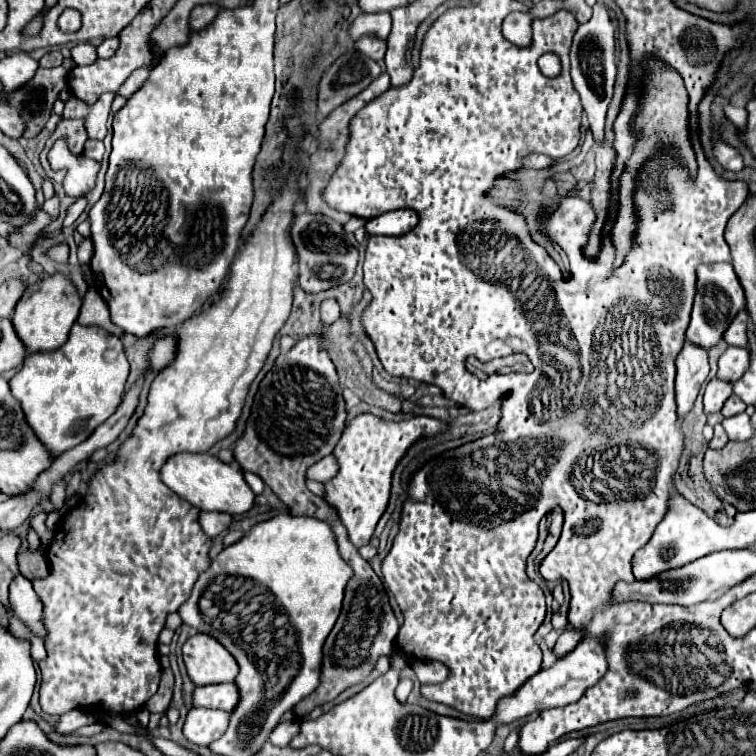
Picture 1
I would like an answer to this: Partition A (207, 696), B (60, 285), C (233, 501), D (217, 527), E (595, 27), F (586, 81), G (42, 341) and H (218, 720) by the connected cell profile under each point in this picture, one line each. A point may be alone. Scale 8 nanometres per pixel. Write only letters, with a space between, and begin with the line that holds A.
A
B G
C
D
E F
H

